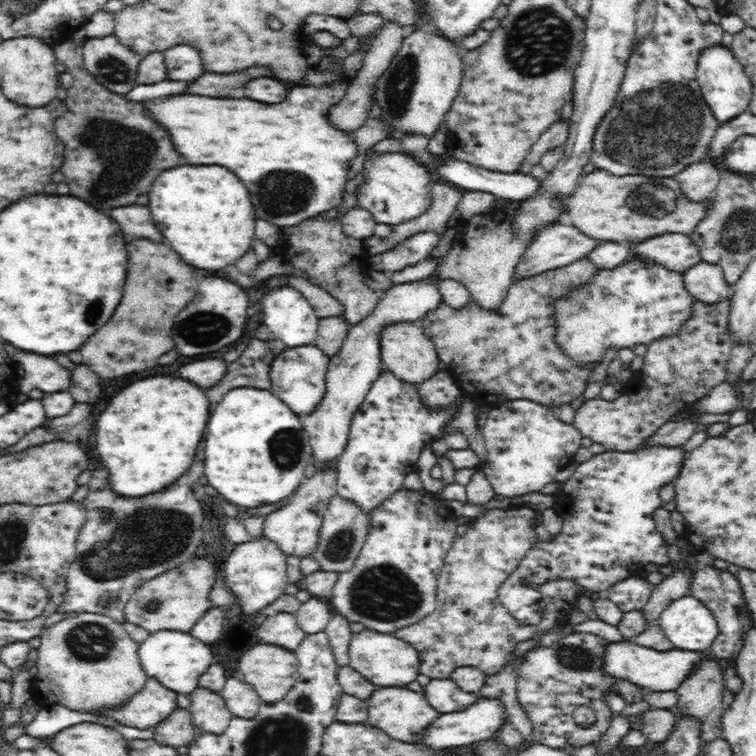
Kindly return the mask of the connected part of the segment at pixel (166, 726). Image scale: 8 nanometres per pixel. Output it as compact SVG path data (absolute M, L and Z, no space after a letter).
M177 708L168 718L154 727L154 739L184 750L194 738L194 724L188 709Z

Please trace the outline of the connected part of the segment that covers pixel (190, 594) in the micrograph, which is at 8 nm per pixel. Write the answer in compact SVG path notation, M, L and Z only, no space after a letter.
M194 557L164 575L147 580L124 605L124 622L134 624L143 631L189 632L210 608L208 594L216 582L216 568L208 558Z

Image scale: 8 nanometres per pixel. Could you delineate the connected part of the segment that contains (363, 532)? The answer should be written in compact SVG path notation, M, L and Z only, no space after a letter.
M338 494L330 499L319 529L319 544L311 556L320 563L320 570L334 573L348 572L354 566L356 558L366 542L370 524L369 514L360 511L355 504L348 503Z

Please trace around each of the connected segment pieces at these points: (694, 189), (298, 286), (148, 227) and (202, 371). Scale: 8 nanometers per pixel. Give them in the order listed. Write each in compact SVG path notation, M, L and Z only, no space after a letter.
M705 160L686 166L673 177L680 181L684 195L692 201L707 200L718 186L722 167Z
M288 276L287 286L302 293L311 307L314 309L316 316L326 318L328 316L343 316L343 306L338 302L326 289L307 278Z
M122 206L110 210L110 216L120 224L126 242L136 239L150 239L162 242L162 232L158 232L156 224L152 222L150 210L146 206Z
M208 358L208 360L198 360L192 364L186 364L178 370L178 374L184 378L186 382L194 383L194 386L208 389L219 380L222 380L226 374L227 363L220 358Z

